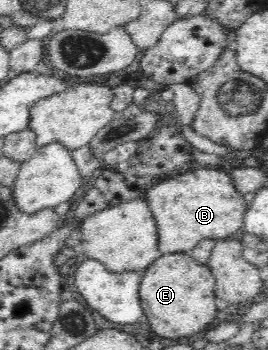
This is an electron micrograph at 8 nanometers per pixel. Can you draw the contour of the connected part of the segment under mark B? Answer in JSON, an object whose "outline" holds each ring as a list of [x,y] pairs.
{"outline":[[[220,167],[189,170],[164,177],[152,185],[144,198],[158,227],[158,249],[168,253],[190,253],[202,240],[226,240],[243,227],[248,204],[234,186],[231,175]]]}

